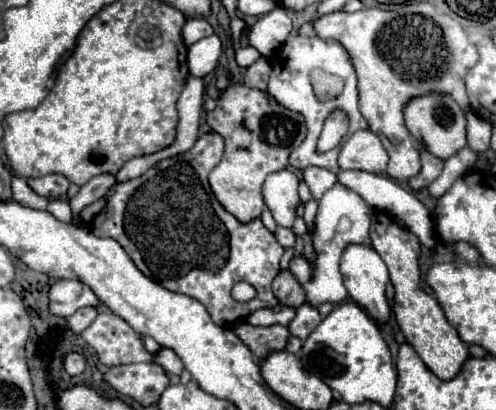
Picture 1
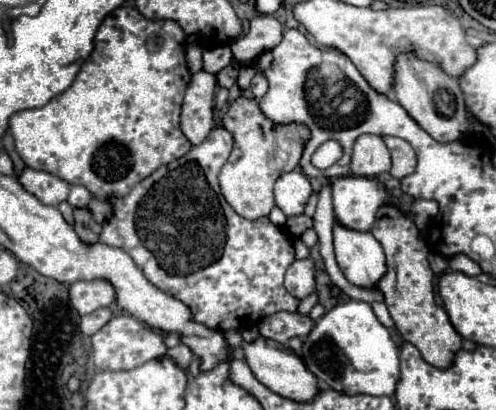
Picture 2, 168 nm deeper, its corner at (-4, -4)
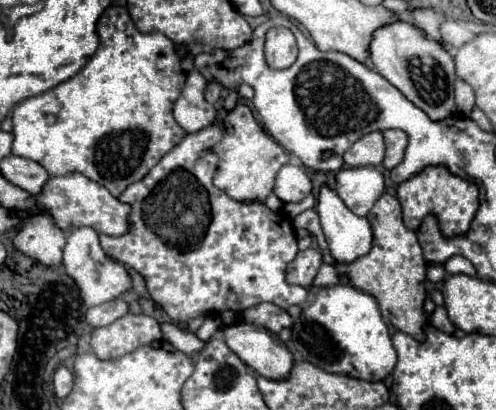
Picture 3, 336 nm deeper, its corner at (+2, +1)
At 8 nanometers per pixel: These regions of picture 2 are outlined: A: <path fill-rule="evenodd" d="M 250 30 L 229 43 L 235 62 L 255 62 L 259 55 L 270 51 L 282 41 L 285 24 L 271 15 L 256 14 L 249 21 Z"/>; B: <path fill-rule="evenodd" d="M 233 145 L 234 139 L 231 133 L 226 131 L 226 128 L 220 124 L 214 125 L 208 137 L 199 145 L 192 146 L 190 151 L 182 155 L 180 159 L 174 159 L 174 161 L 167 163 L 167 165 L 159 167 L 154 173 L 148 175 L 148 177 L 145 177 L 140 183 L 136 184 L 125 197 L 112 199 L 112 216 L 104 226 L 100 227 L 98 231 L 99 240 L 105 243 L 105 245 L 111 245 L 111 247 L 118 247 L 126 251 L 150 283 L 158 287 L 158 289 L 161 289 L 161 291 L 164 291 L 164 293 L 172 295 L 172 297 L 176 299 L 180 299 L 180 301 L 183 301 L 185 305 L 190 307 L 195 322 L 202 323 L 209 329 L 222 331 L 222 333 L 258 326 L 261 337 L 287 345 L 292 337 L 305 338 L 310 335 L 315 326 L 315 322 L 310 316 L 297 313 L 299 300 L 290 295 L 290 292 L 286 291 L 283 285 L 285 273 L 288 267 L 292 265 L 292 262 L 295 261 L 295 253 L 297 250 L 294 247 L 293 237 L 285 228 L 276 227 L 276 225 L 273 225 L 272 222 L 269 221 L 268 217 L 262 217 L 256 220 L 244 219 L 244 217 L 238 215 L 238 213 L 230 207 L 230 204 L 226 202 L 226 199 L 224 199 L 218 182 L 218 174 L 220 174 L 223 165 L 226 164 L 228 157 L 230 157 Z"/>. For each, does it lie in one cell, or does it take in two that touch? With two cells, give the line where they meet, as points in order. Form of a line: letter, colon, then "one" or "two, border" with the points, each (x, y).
A: one
B: two, border (296, 312), (274, 312), (265, 316), (258, 325)

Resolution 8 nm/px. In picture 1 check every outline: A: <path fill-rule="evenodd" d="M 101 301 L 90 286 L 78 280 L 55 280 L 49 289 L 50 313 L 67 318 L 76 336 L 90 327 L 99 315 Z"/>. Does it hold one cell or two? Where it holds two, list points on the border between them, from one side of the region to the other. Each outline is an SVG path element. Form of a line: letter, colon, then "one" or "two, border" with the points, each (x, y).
A: two, border (97, 308), (90, 305), (82, 306), (67, 318)

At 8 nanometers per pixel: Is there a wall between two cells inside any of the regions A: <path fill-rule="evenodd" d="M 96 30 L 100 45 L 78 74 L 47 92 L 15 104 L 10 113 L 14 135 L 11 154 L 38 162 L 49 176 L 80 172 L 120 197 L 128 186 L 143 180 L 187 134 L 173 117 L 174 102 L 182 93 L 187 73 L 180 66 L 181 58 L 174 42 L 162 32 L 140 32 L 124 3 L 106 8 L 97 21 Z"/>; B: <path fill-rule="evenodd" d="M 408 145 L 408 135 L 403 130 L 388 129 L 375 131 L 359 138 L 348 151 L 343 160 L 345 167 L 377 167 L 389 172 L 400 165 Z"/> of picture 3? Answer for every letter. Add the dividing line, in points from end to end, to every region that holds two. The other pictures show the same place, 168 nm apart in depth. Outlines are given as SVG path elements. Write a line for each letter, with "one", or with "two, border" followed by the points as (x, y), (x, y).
A: one
B: two, border (383, 132), (384, 154), (381, 167)

